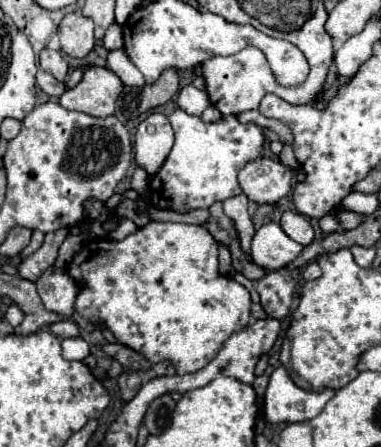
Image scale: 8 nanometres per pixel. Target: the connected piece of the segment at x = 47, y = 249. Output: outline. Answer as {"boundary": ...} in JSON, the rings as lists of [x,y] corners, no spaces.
{"boundary":[[[65,226],[65,228],[59,228],[59,230],[51,232],[51,234],[47,234],[43,246],[39,250],[35,250],[31,256],[27,256],[19,264],[19,268],[17,268],[19,276],[23,280],[35,282],[47,268],[52,267],[57,258],[58,249],[65,238],[69,236],[71,228],[73,226]]]}

